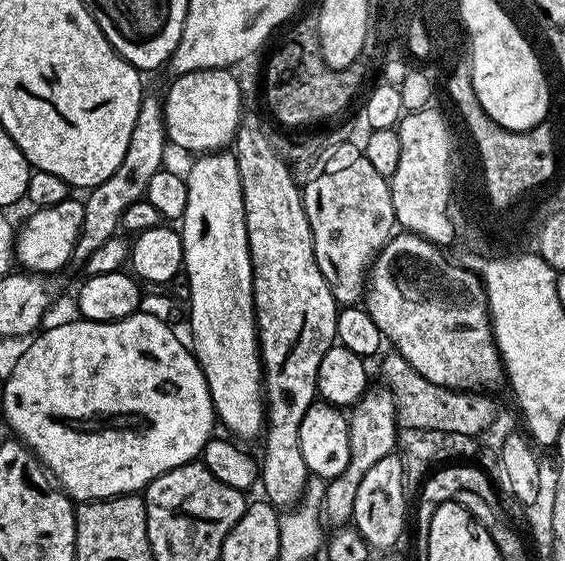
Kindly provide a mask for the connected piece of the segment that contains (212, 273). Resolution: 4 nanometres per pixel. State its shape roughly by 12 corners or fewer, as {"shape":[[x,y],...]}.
{"shape":[[195,157],[188,342],[217,421],[264,430],[240,168]]}

